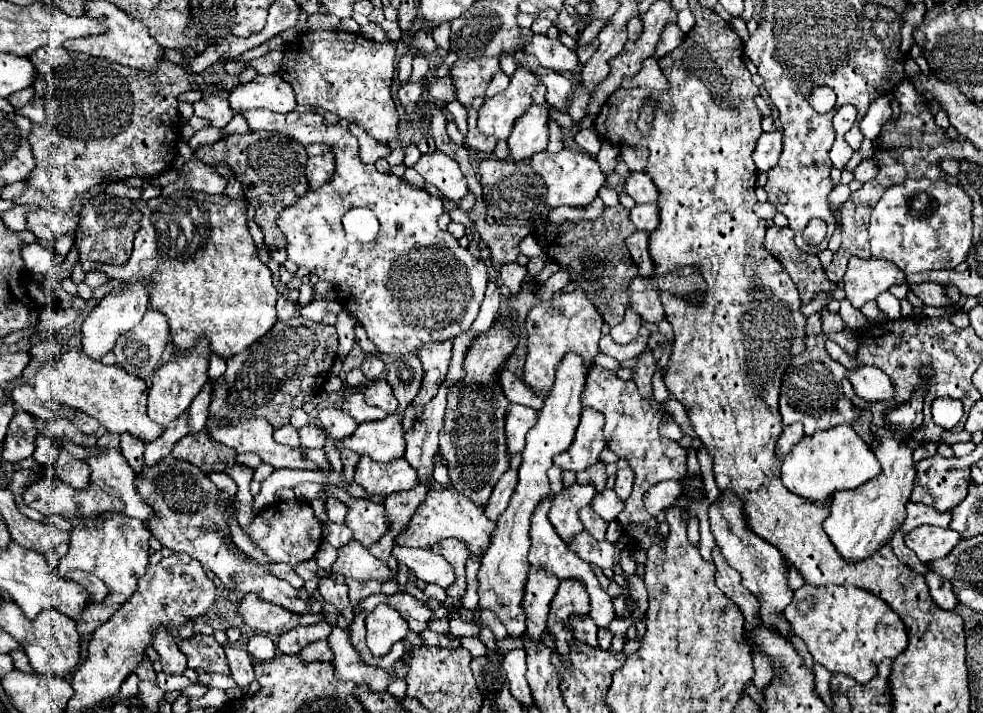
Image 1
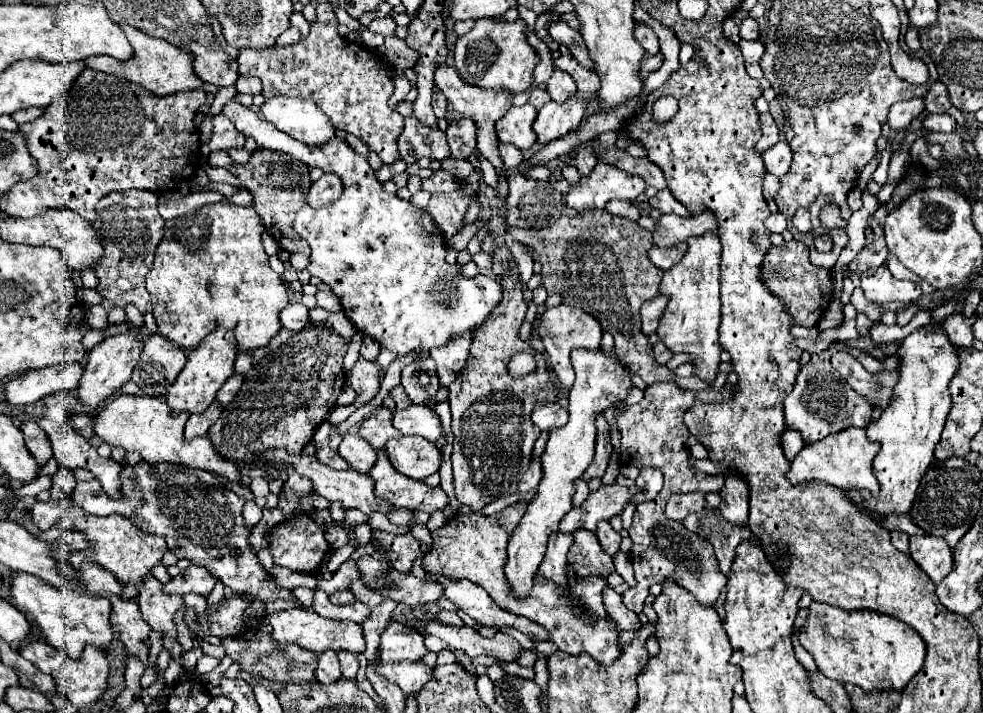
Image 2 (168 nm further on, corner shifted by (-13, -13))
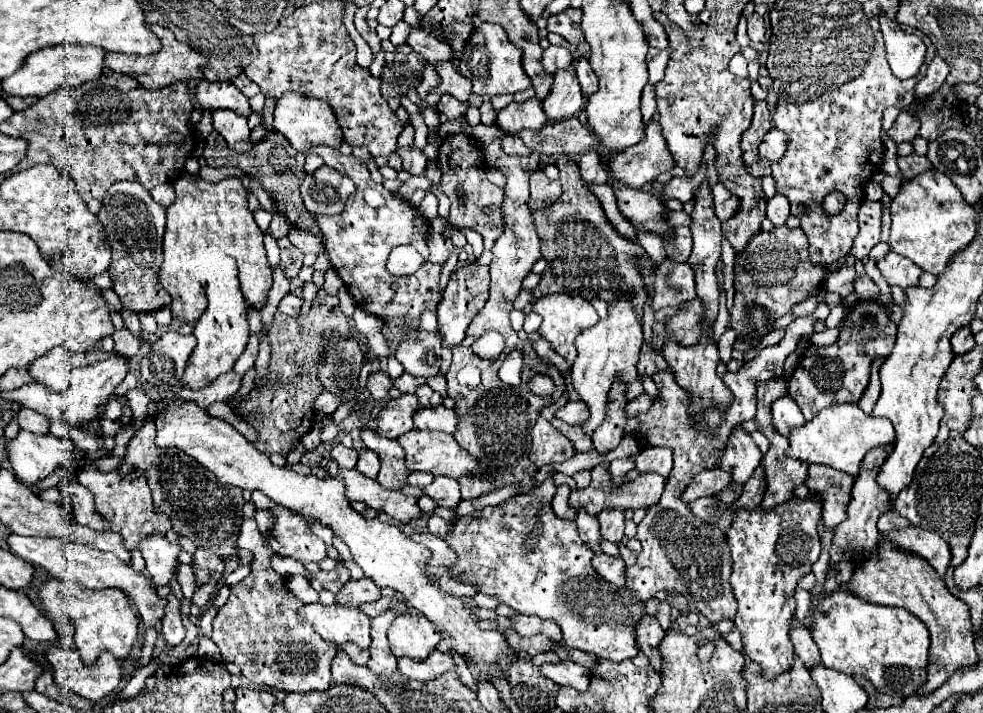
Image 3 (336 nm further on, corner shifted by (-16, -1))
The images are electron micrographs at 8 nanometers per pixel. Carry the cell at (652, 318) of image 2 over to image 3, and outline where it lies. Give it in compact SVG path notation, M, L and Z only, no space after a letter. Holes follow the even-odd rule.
M662 261L656 267L656 283L654 283L654 299L652 309L658 311L666 305L680 307L686 301L696 299L694 291L694 275L688 263L678 261Z

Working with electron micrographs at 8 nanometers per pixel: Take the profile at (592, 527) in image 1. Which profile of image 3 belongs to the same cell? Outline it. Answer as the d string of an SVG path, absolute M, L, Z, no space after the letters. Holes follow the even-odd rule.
M606 507L598 513L598 521L602 527L602 537L612 541L612 543L620 543L624 537L624 511L622 509L614 509L614 507Z

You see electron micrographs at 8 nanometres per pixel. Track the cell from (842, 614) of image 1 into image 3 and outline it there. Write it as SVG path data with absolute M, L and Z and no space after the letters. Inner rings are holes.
M840 589L820 603L814 621L812 639L828 669L862 675L878 691L888 695L908 697L924 685L930 639L928 629L916 615L898 607L882 607L862 601L850 591Z

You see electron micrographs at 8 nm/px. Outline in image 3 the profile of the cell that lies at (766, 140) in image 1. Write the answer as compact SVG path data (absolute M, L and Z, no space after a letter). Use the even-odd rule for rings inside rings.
M770 129L768 133L766 133L766 137L764 137L764 141L760 143L760 147L758 147L758 151L760 151L760 155L764 157L764 159L768 159L768 161L780 161L782 157L784 157L784 153L786 153L786 143L788 143L788 137L784 135L784 131L778 131L778 129Z

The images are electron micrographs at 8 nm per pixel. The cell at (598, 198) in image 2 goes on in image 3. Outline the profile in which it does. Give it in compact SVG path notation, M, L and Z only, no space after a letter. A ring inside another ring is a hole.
M652 121L646 129L646 139L628 151L616 155L608 165L608 173L628 187L642 187L648 181L654 181L660 173L674 167L674 159L662 137L662 127Z

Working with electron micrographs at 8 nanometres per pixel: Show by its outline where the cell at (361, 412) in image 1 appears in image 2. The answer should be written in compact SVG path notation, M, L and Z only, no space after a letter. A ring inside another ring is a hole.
M381 409L379 413L367 417L361 427L359 427L359 435L363 439L367 439L377 451L385 447L385 443L393 437L399 437L401 433L391 425L391 417L393 413L389 409Z

